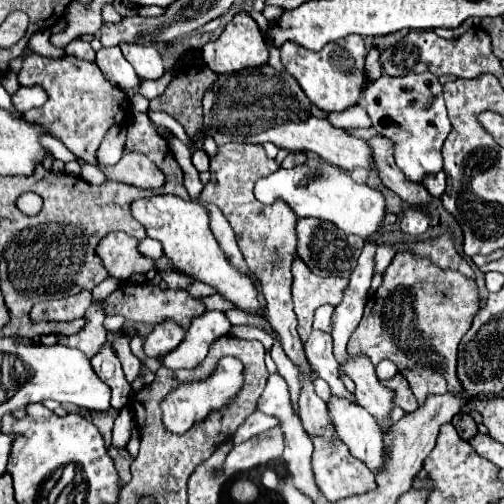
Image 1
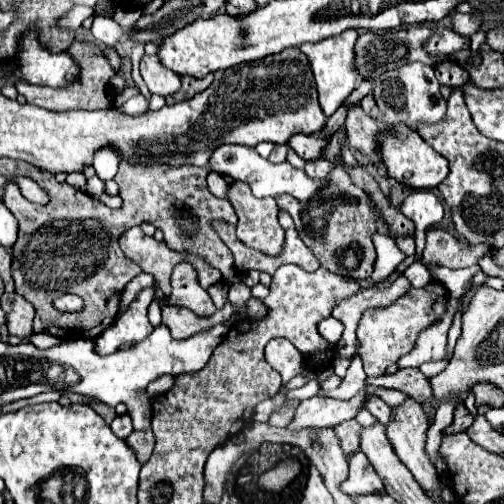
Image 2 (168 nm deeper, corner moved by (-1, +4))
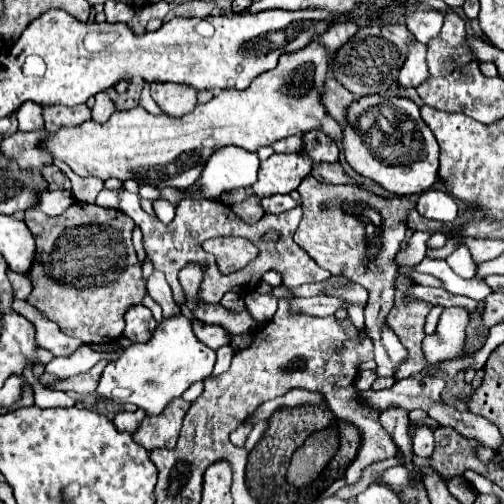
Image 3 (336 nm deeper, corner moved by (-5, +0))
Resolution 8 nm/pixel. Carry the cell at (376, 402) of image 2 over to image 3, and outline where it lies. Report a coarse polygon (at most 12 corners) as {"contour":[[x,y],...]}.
{"contour":[[426,426],[412,428],[416,456],[432,456],[434,438]]}

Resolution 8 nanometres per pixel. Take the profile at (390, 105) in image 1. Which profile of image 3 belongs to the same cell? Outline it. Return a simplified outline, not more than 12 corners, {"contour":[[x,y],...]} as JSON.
{"contour":[[416,42],[398,76],[398,92],[428,80],[426,46]]}

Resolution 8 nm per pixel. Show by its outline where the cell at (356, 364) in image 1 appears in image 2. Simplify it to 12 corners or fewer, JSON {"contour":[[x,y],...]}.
{"contour":[[414,400],[392,408],[386,428],[424,492],[440,484],[424,450],[430,422]]}

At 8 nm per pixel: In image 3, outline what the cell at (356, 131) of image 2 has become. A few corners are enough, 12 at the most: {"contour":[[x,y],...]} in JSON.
{"contour":[[328,78],[322,102],[344,126],[348,104],[356,100],[338,80]]}

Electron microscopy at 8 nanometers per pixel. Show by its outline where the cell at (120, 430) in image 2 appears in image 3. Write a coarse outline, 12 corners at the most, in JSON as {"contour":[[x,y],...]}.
{"contour":[[144,410],[118,412],[114,426],[134,434],[144,418]]}

